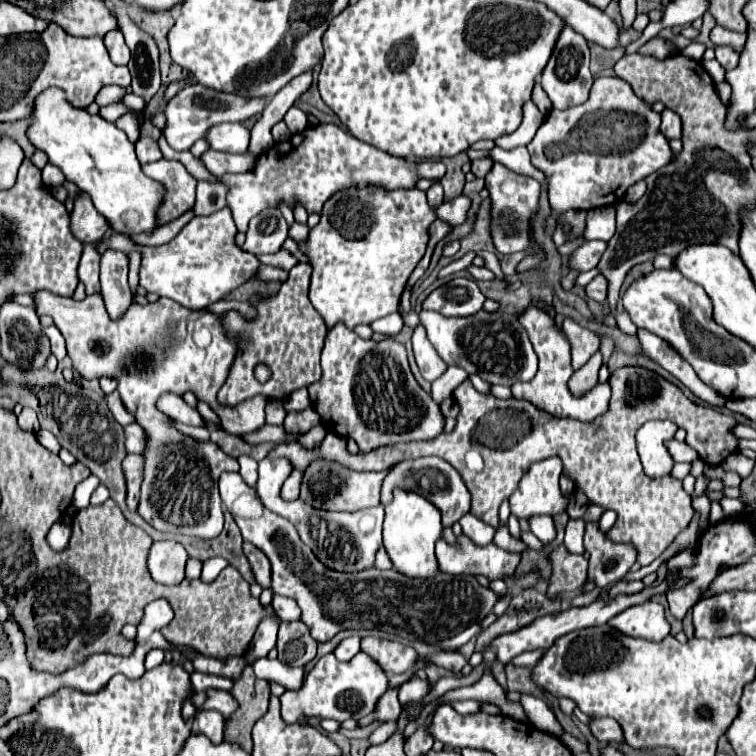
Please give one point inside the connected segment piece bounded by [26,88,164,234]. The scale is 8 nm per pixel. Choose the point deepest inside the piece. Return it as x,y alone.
95,155

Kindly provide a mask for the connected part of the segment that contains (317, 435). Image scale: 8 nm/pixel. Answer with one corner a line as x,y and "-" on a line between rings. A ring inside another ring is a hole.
320,424
320,426
312,428
308,434
304,434
304,436
298,438
298,440
302,442
302,446
304,446
306,450
314,450
314,448
320,446
320,442
324,440
324,434
326,434
326,430
324,430
324,426

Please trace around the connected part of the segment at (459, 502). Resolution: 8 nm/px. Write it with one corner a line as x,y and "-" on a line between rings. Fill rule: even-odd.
426,456
418,460
404,460
396,464
390,474
384,478
382,486
382,504
388,504
392,498
392,488
400,486
404,490
422,494
426,500
430,500
438,510
442,510
442,524
452,526
458,522
466,512
470,512
470,492
462,480
462,476
442,458
436,456

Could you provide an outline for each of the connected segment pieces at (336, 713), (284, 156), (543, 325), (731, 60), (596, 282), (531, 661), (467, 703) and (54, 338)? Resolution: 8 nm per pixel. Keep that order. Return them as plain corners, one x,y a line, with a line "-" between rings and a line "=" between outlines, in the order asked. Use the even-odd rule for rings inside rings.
358,652
350,662
338,662
334,654
322,656
316,666
308,672
302,686
298,690
286,690
280,696
282,702
282,718
288,724
297,723
302,716
306,718
332,718
336,722
344,722
348,718
360,720
368,716
378,698
386,692
388,678
368,654
=
320,124
306,128
300,134
294,134
294,144
290,140
274,144
266,154
260,156
258,166
252,172
246,174
226,174
222,178
216,178
208,174
206,166
200,162
200,158
194,158
190,152
178,152
164,142
164,136
158,140
160,150
164,158
178,160
186,166
186,170
196,180
222,180
230,186
228,194
228,208
232,210
234,222
238,232
246,232
248,222
260,214
266,208
278,206
280,200
286,200
290,208
300,202
308,212
320,212
324,202
338,190
350,188
350,186
384,186
388,190
396,188
414,188
418,178
428,180
440,180
446,172
442,162
408,162
404,158
390,156
382,150
376,150
374,146
368,146
366,142
360,142
352,134
344,132
342,128
334,124
=
528,308
520,316
520,324
526,328
530,342
534,344
540,366
538,366
538,374
532,382
518,382
512,386
514,398
532,402
536,408
540,408
540,410
544,410
556,418
574,418
580,422
594,422
596,416
604,414
604,410
608,410
608,402
610,402
610,394
612,394
608,382
598,384
594,390
590,390
582,398
574,398
570,394
570,390
568,390
568,378
572,376
570,346
568,346
568,340
564,338
564,334
558,332
558,326
554,324
552,316
536,310
536,308
=
716,46
716,60
726,70
732,70
738,66
738,52
732,46
=
596,276
584,290
586,290
586,296
596,300
596,302
606,302
606,288
608,288
608,282
604,276
=
534,650
524,652
514,657
511,660
511,663
516,666
526,666
529,668
533,668
542,657
542,654
544,654
544,650
=
460,700
460,702
452,702
450,706
456,708
460,714
476,714
476,712
480,712
482,704
484,702
480,702
480,700
=
55,325
46,327
43,329
46,336
51,343
52,354
58,358
58,360
62,360
62,358
66,357
66,342
61,332

